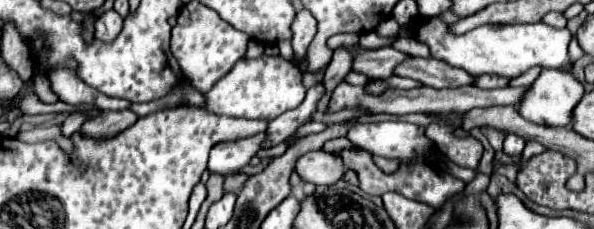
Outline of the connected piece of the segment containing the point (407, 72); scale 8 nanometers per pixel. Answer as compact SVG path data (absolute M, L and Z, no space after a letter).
M414 56L406 58L406 62L402 62L402 66L398 66L394 74L402 78L412 78L430 88L458 88L472 84L474 80L474 76L470 76L468 72L452 68L446 62L434 58L414 58Z

